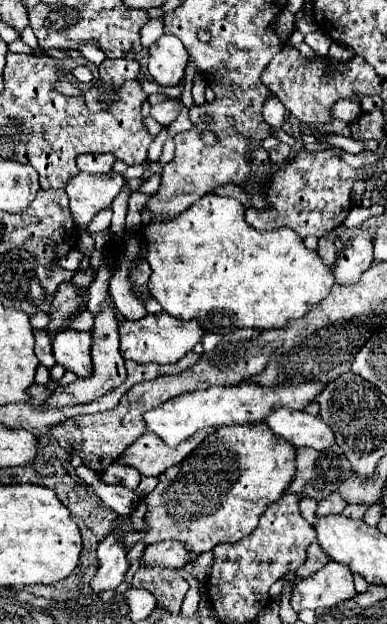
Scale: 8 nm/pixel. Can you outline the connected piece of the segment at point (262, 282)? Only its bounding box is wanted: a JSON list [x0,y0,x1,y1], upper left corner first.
[144,196,334,334]

